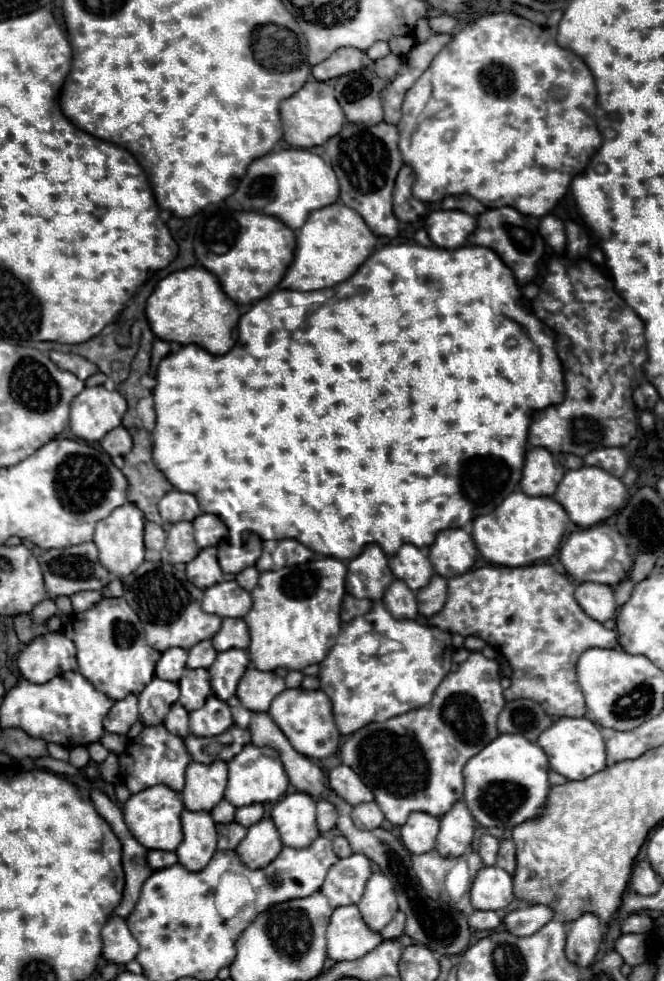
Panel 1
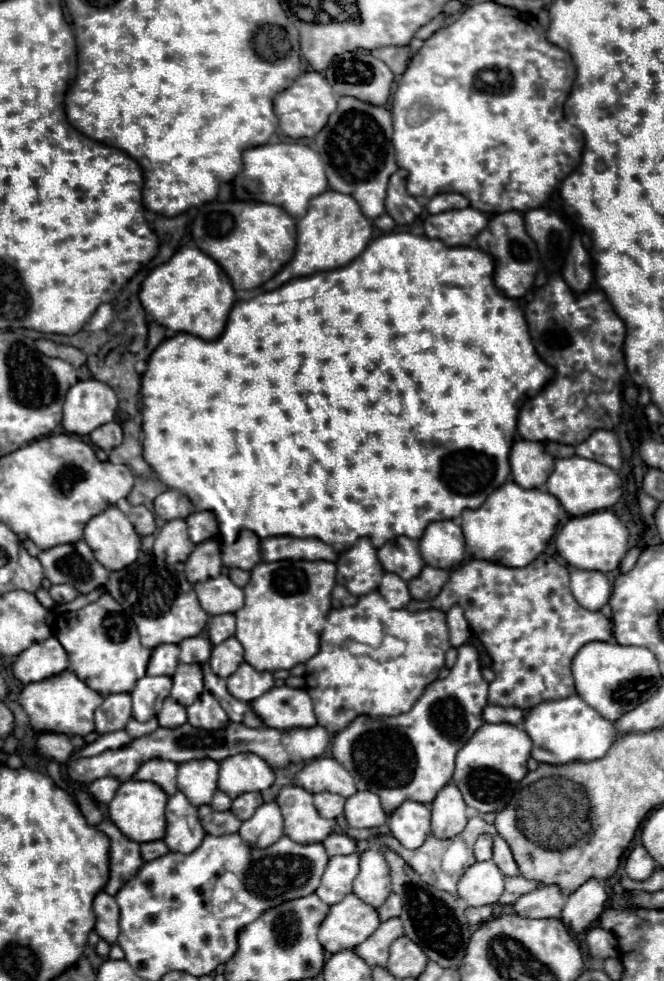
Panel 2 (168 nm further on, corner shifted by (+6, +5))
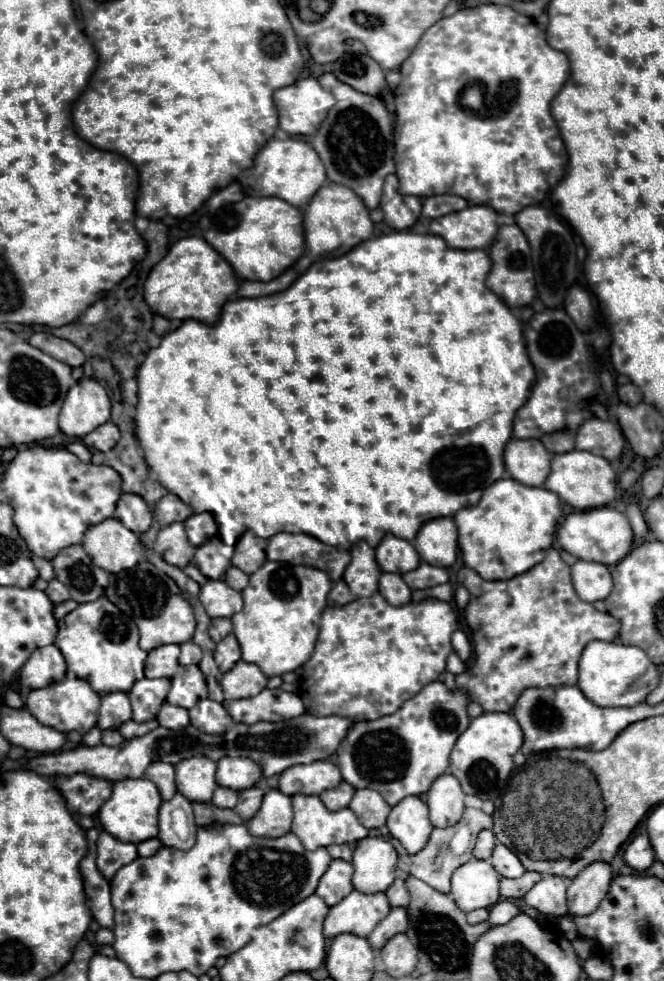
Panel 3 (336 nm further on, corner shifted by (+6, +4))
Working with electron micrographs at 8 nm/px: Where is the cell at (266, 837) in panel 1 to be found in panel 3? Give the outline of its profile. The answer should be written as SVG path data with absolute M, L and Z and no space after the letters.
M270 789L264 795L264 803L256 817L246 823L248 831L256 837L282 837L292 825L292 803L290 797L278 789Z

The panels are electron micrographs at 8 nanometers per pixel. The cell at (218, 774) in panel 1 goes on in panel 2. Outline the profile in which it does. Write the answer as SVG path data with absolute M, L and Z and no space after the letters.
M188 760L188 764L178 766L178 790L188 796L188 800L194 806L210 804L212 794L216 792L216 782L218 782L218 762L214 760Z

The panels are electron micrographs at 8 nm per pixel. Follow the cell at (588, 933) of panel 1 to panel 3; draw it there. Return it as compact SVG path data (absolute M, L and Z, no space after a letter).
M596 861L588 865L578 877L572 879L568 887L568 915L584 917L594 913L600 901L606 897L612 881L610 863Z

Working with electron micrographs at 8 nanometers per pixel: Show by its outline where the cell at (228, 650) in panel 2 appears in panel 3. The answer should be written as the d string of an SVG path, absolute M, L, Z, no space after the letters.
M234 635L224 637L214 651L214 661L218 663L220 671L226 673L228 669L232 669L232 665L236 665L236 661L240 661L240 645L236 641Z

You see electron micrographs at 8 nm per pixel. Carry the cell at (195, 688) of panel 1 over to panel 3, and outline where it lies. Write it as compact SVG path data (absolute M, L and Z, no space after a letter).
M186 665L176 671L176 677L172 677L172 689L166 697L170 705L178 705L184 709L190 709L196 705L196 701L206 697L206 681L198 665Z

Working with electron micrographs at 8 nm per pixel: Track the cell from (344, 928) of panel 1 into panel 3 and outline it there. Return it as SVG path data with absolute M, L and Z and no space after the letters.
M352 891L338 905L330 907L324 921L324 937L332 939L336 933L356 933L358 937L368 937L388 913L390 905L384 893L366 895Z

